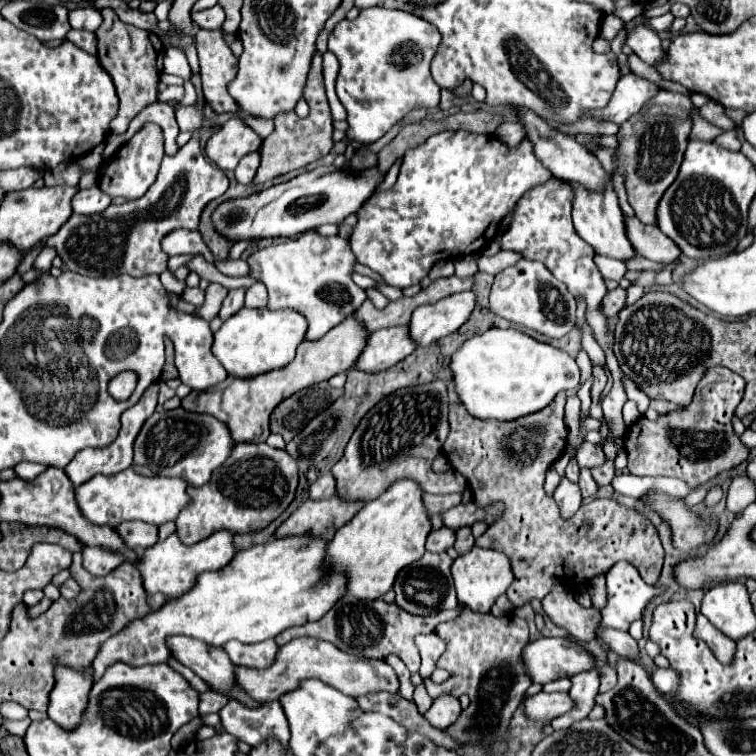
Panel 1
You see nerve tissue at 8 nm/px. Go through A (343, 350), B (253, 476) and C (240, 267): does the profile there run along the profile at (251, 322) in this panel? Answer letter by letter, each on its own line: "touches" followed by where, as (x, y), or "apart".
A: touches (269, 370)
B: apart
C: apart

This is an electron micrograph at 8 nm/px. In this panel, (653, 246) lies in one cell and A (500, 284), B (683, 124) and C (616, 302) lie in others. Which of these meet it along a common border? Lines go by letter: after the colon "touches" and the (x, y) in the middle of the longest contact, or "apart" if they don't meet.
A: apart
B: touches (643, 222)
C: apart

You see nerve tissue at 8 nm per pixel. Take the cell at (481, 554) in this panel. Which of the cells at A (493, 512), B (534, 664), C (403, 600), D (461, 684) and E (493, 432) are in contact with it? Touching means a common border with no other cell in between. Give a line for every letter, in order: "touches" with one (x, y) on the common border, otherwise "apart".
A: apart
B: apart
C: touches (452, 581)
D: touches (476, 610)
E: touches (504, 554)

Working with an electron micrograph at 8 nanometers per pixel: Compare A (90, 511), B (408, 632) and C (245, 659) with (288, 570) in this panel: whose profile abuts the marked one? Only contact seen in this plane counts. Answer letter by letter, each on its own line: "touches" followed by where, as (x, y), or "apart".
A: apart
B: touches (310, 621)
C: touches (246, 643)

